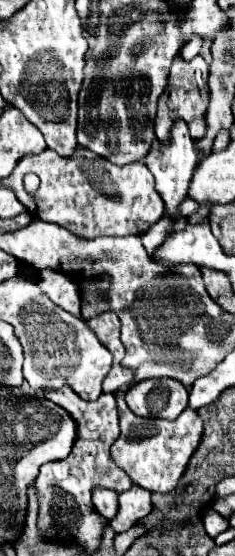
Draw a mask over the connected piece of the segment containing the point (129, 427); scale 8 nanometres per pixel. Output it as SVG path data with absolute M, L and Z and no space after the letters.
M117 391L115 399L117 399L117 409L119 409L121 435L111 445L113 461L131 477L135 485L147 491L159 491L159 493L173 491L177 487L177 481L185 473L191 455L201 443L201 437L203 437L201 417L197 415L197 411L187 407L175 421L143 419L129 411L125 403L125 391Z

